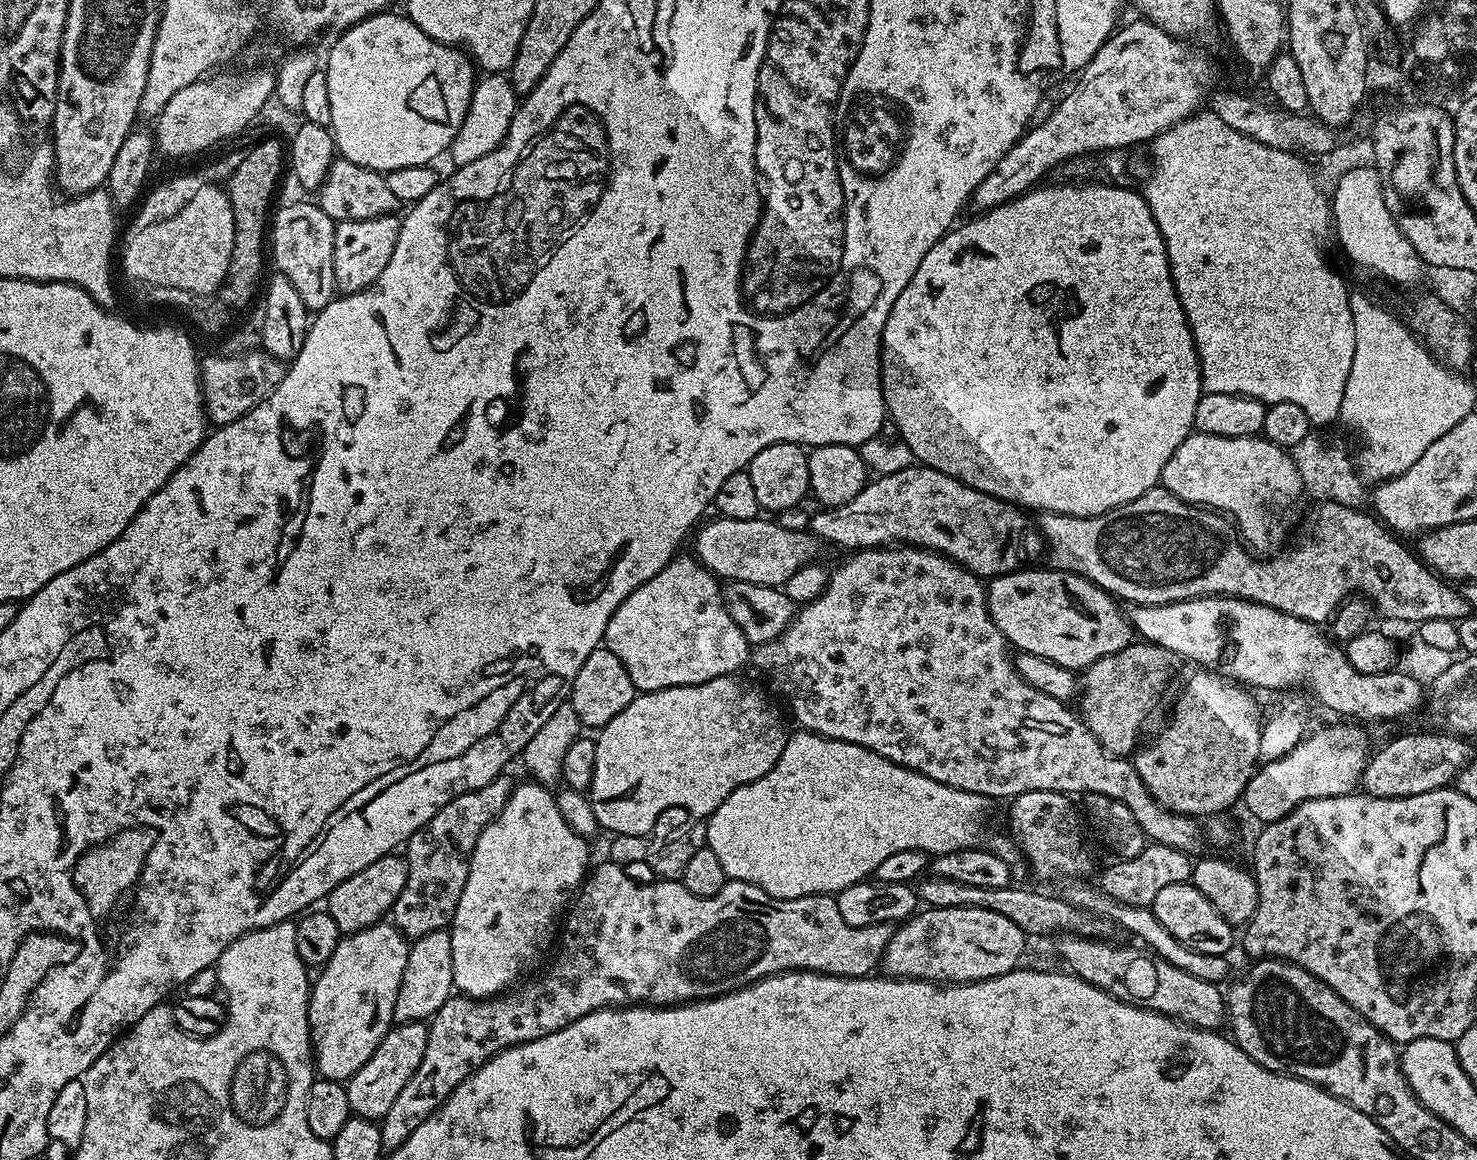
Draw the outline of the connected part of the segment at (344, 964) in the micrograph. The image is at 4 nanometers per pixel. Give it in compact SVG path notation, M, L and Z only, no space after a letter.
M381 922L369 928L358 930L352 935L345 935L341 939L340 945L334 950L334 954L330 954L330 958L319 969L320 977L317 980L315 977L308 994L308 1025L312 1035L314 1068L323 1079L346 1082L355 1072L362 1070L362 1066L366 1066L366 1062L370 1062L370 1054L374 1054L374 1050L378 1050L378 1042L382 1042L382 1038L387 1034L389 1028L393 1027L394 1001L398 998L398 986L402 982L402 970L406 970L406 958L408 957L409 947L409 941L400 933L395 924Z

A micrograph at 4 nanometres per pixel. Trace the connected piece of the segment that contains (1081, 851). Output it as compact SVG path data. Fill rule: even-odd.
M1034 790L1011 801L1008 824L1018 847L1024 851L1028 864L1036 876L1044 880L1056 880L1059 876L1076 878L1088 868L1088 852L1084 849L1084 828L1080 816L1072 805L1073 797L1063 792Z

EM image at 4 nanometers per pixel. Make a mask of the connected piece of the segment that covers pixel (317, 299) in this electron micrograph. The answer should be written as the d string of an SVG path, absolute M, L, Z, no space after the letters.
M316 202L277 207L270 220L270 256L276 259L275 271L298 290L299 297L312 314L323 310L338 295L334 278L336 225L337 221L332 220Z

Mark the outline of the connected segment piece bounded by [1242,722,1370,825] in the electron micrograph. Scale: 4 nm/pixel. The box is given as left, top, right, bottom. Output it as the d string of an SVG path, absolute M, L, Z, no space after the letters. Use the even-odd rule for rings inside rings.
M1350 722L1340 723L1344 724L1336 724L1333 728L1322 728L1314 733L1313 736L1312 733L1305 735L1300 744L1294 746L1294 750L1290 750L1277 760L1261 763L1256 771L1253 772L1250 782L1244 791L1242 804L1248 807L1248 812L1254 819L1260 820L1259 823L1261 825L1269 824L1286 814L1290 814L1290 810L1294 810L1296 805L1307 800L1346 796L1355 793L1361 787L1364 779L1364 768L1370 759L1368 740L1360 729L1354 728L1358 726Z

